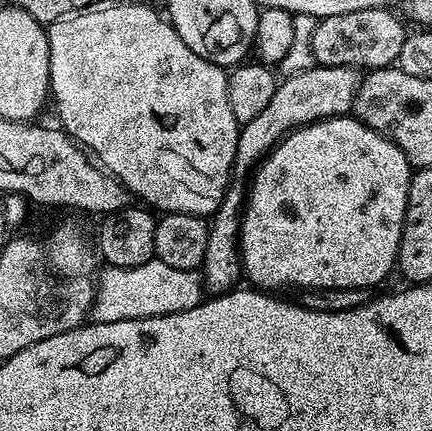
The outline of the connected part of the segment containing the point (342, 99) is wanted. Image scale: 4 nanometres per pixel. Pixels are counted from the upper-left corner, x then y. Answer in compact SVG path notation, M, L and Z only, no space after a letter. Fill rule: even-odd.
M320 65L308 67L303 73L284 76L278 82L268 105L238 130L233 175L248 180L257 164L297 128L317 123L321 119L334 119L336 115L350 114L362 78L362 72L356 67Z

